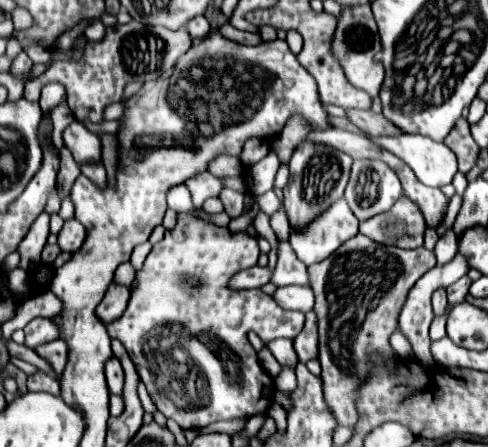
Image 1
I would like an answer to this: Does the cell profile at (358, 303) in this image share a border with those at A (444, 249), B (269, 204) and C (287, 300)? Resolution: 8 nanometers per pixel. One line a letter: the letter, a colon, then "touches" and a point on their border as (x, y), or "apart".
A: touches (435, 258)
B: apart
C: touches (314, 296)

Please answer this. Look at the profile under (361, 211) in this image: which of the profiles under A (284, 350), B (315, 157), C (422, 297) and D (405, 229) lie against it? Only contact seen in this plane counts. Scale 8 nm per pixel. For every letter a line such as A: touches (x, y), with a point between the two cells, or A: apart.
A: apart
B: touches (348, 177)
C: apart
D: touches (381, 213)

